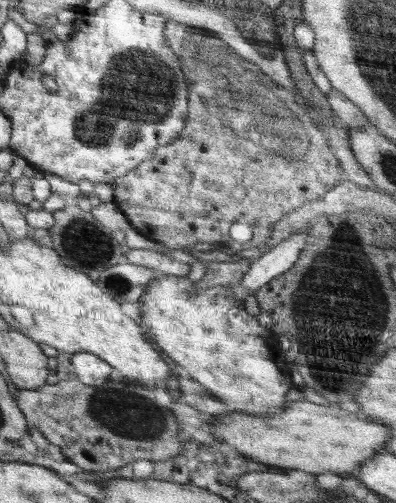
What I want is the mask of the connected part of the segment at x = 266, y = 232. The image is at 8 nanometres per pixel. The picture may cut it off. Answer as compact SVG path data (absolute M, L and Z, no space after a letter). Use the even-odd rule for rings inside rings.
M169 21L164 35L165 39L169 37L173 51L185 55L185 61L181 61L181 57L177 59L187 81L185 87L190 91L187 93L186 127L177 140L158 148L141 169L133 169L133 173L127 172L114 180L113 202L143 237L169 249L191 254L205 248L217 249L231 256L243 249L261 247L271 239L277 221L309 201L321 201L325 193L341 185L344 173L325 160L321 125L313 120L313 108L297 99L297 92L279 85L257 64L240 57L217 32ZM199 45L205 45L205 53L199 53ZM239 221L246 222L253 233L251 240L244 243L229 236L229 227Z

